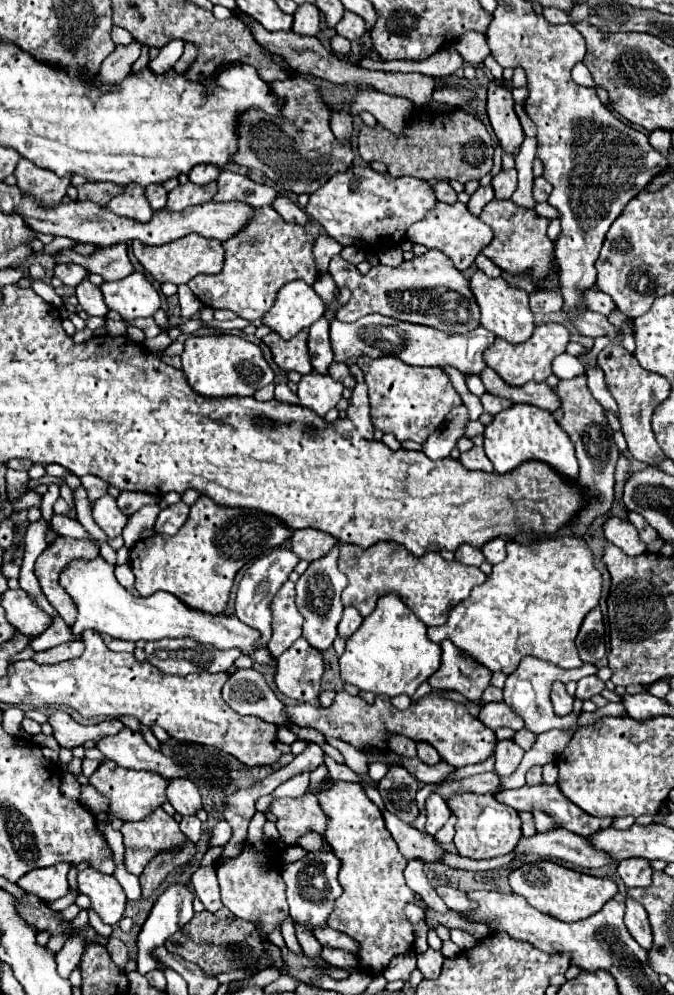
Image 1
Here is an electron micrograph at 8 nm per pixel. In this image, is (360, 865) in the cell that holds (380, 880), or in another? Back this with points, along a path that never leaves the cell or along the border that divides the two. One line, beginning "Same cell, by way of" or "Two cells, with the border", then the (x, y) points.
Same cell, by way of (369, 875)

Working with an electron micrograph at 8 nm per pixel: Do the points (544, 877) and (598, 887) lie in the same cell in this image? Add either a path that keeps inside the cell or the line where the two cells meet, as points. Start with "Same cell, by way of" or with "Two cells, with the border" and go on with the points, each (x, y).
Same cell, by way of (570, 894)

